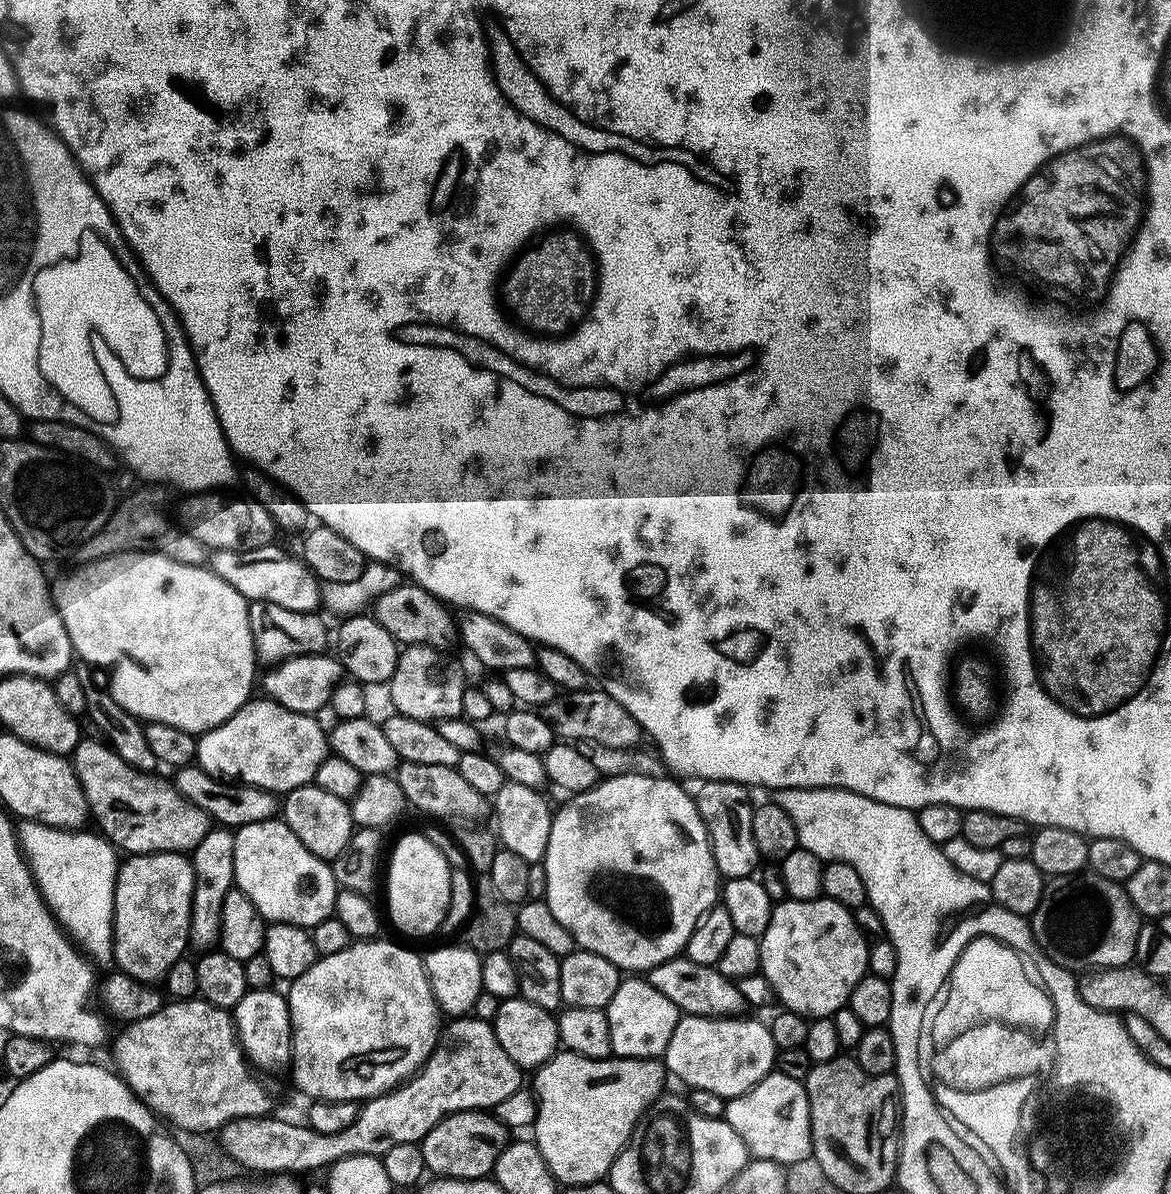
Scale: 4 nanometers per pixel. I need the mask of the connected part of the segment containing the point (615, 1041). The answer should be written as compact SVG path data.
M644 978L621 979L618 990L614 990L614 998L610 998L606 1011L610 1022L612 1056L616 1058L663 1057L674 1034L674 1026L678 1026L682 1015L680 1008L674 1006L674 1002L666 998L666 994L654 990L654 986L650 986Z

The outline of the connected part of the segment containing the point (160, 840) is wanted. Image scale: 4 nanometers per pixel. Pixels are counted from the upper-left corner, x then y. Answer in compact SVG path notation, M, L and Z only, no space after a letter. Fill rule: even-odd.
M81 739L76 751L71 753L70 763L76 770L76 776L88 800L88 811L91 819L100 823L99 831L117 849L128 854L139 854L141 852L183 852L191 853L193 848L206 838L210 831L210 818L201 808L194 806L188 799L178 791L175 783L159 780L147 771L133 768L123 760L116 749L107 743L99 744L96 740Z

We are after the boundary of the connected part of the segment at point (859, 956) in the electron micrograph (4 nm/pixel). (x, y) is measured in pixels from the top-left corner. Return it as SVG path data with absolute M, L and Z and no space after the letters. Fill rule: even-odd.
M827 898L779 901L759 942L760 972L771 982L775 999L799 1016L835 1016L839 1008L847 1005L854 986L868 972L870 944L856 925L853 909Z

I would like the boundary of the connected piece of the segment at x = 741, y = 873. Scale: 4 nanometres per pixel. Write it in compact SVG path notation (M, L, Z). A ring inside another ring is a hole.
M706 780L699 787L700 789L694 792L694 799L708 831L708 841L712 844L717 872L721 877L730 880L753 875L761 867L762 857L758 842L754 842L754 808L753 805L748 805L749 789L732 780Z

